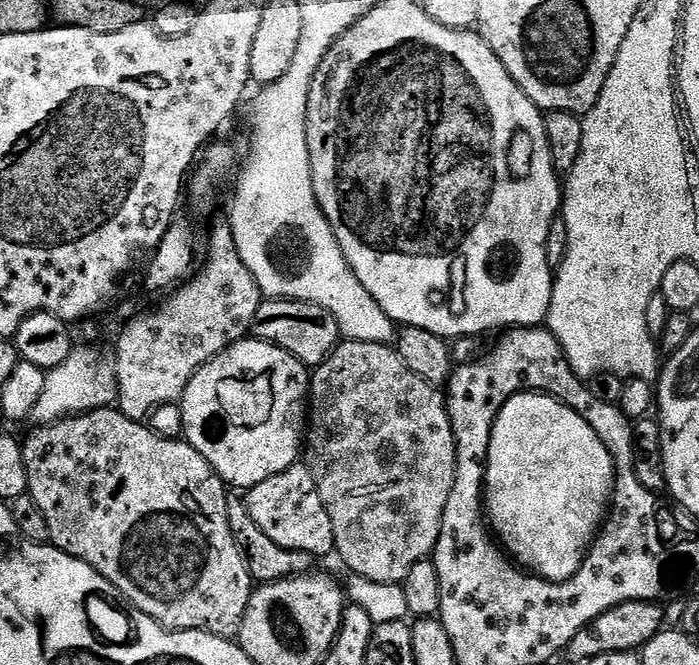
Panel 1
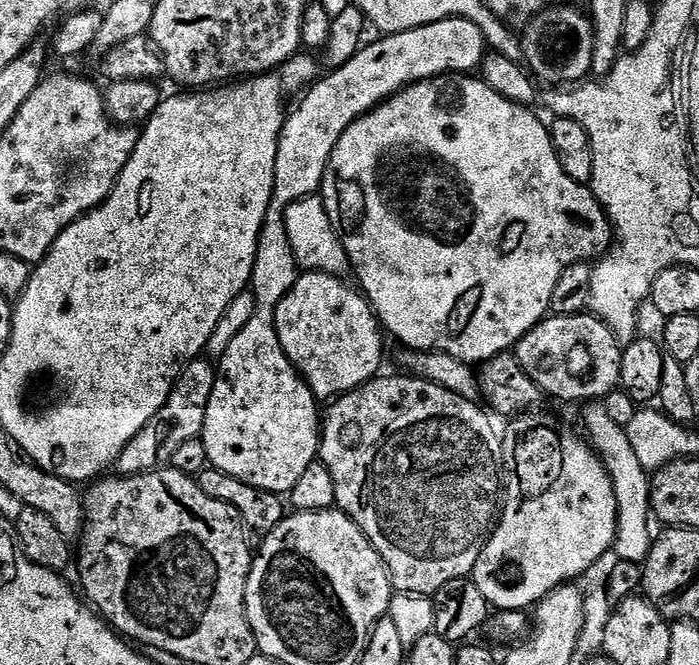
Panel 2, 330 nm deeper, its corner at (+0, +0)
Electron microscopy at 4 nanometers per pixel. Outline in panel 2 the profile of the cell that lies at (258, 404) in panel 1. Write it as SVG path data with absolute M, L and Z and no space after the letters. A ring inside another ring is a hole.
M461 16L446 18L442 22L430 22L414 30L384 34L376 39L380 40L374 41L373 44L365 43L360 51L354 54L354 58L350 58L350 62L346 62L340 68L331 69L327 73L329 76L321 75L303 93L304 101L293 112L291 109L285 115L278 138L278 158L274 162L272 201L266 210L264 225L258 238L258 250L250 281L250 291L256 297L256 309L250 322L246 322L246 326L242 326L242 330L234 334L230 346L226 346L226 354L218 358L214 394L210 394L210 406L206 406L202 439L206 446L209 465L267 492L288 494L294 486L298 486L298 478L302 478L302 474L306 474L306 470L310 470L310 466L317 463L322 431L322 412L321 409L316 409L316 396L308 389L304 377L297 372L290 358L282 350L282 342L276 329L276 307L294 286L296 279L302 275L300 263L290 246L290 234L286 234L285 210L294 202L317 195L323 189L324 175L338 146L338 138L342 138L342 134L346 134L348 127L358 118L362 118L397 92L410 87L411 84L417 84L420 80L471 73L479 69L486 55L482 30L478 30L474 22Z

